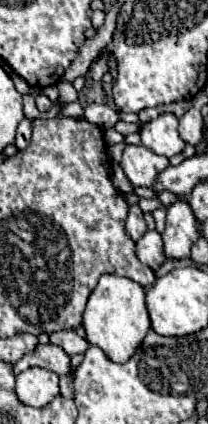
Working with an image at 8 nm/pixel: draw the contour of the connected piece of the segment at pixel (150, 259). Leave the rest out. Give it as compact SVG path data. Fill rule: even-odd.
M146 231L142 239L136 243L136 251L138 251L138 259L154 271L158 271L160 265L166 261L164 241L158 231Z

